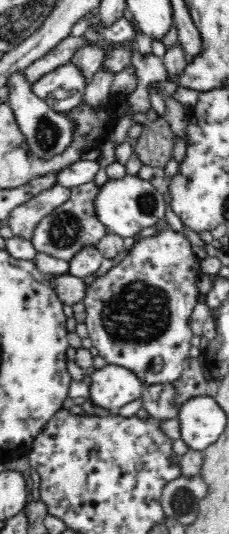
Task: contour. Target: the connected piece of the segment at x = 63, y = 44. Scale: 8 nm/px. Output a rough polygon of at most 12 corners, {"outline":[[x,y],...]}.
{"outline":[[69,35],[22,72],[30,84],[71,63],[79,48],[111,51],[122,43]]}

